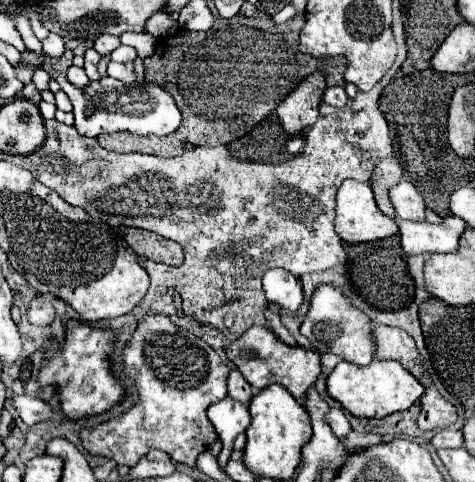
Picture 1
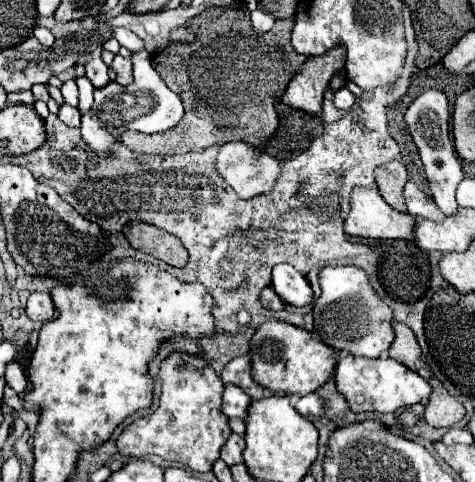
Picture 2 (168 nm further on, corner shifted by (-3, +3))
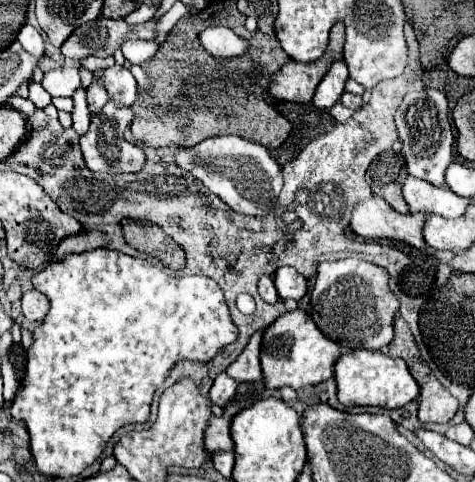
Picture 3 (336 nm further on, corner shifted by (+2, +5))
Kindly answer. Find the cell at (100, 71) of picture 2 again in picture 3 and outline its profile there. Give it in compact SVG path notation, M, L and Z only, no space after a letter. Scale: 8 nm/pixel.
M103 69L93 71L93 83L87 87L87 101L89 101L91 115L99 113L103 109L103 105L107 103L107 99L109 99L107 89L103 87L103 83L99 83L99 75L103 75Z

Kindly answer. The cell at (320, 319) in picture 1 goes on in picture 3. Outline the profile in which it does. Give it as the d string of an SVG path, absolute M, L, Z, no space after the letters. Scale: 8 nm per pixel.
M359 259L325 261L317 267L317 281L311 293L311 317L325 337L349 349L385 349L393 341L393 317L399 301L387 287L387 271Z

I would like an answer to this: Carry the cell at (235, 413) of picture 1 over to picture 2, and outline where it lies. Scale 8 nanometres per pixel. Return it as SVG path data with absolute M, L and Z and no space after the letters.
M224 385L222 393L222 411L226 417L246 417L246 411L250 407L250 397L236 385Z

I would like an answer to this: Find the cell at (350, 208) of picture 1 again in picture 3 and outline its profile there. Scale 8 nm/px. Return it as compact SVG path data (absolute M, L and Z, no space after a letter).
M377 195L363 199L355 205L349 227L363 239L397 239L413 247L425 247L423 241L425 215L401 215L387 201Z

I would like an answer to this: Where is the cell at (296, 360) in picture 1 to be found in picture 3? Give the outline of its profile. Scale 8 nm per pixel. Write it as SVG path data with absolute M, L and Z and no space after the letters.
M289 311L275 319L263 333L261 343L261 369L263 369L263 381L267 389L301 389L305 385L317 385L321 381L327 381L333 375L333 365L337 357L341 355L339 345L331 339L327 339L313 319L301 311Z

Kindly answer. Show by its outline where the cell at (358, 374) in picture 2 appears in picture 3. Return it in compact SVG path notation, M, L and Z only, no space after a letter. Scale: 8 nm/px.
M355 349L345 353L335 363L335 381L339 391L339 401L345 407L353 405L375 405L385 409L397 409L411 403L419 395L419 385L409 373L403 359L393 359L381 351Z

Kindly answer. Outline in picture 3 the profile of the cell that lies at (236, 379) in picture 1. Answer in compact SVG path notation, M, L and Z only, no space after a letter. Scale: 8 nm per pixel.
M257 331L243 353L227 367L227 375L237 383L255 383L261 379L261 363L259 363L259 345L261 345L261 331Z

